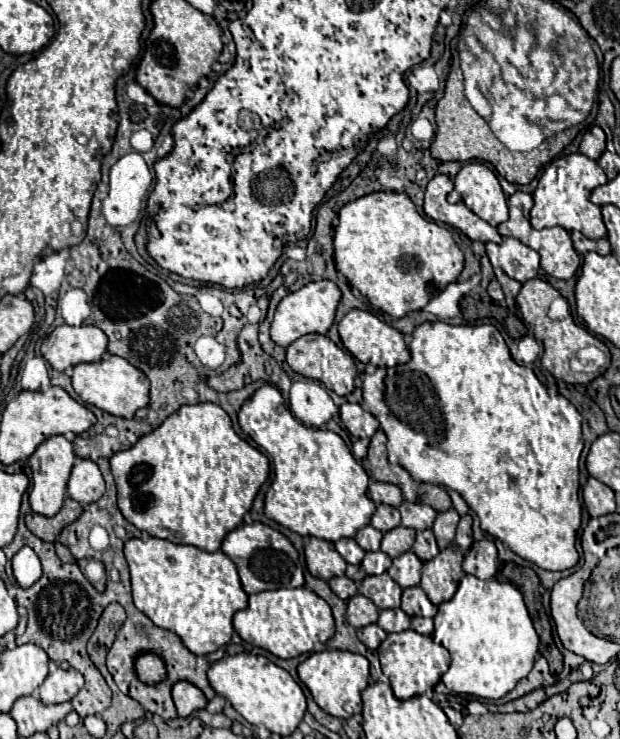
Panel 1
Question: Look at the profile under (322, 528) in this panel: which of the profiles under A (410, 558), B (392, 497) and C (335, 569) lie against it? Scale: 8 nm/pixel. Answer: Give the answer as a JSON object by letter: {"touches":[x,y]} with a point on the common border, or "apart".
{"A":"apart","B":{"touches":[368,495]},"C":{"touches":[320,539]}}

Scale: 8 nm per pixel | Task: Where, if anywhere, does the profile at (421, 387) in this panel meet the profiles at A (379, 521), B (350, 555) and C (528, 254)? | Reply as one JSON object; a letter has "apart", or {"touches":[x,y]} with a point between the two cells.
{"A":"apart","B":"apart","C":"apart"}

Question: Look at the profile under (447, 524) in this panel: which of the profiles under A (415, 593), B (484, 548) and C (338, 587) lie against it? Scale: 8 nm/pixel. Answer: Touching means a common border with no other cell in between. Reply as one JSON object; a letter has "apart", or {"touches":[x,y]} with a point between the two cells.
{"A":"apart","B":"apart","C":"apart"}

